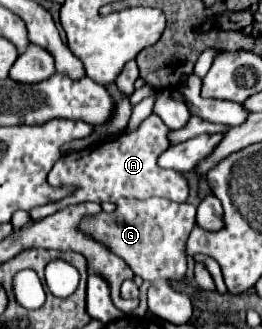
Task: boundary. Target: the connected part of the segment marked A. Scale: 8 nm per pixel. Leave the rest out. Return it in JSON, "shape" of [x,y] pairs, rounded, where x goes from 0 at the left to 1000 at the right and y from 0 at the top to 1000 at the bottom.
{"shape":[[[573,350],[534,374],[534,386],[511,404],[473,404],[427,435],[366,435],[351,447],[328,447],[313,459],[252,465],[237,471],[214,502],[198,508],[179,535],[179,553],[198,568],[275,568],[275,593],[229,611],[191,611],[160,629],[137,629],[115,641],[122,666],[168,666],[176,653],[229,641],[237,629],[267,617],[313,617],[313,611],[427,611],[443,605],[565,605],[565,599],[626,599],[672,617],[702,617],[718,599],[718,556],[679,520],[611,514],[595,483],[603,471],[641,447],[634,422],[641,386],[618,374],[603,350]]]}

